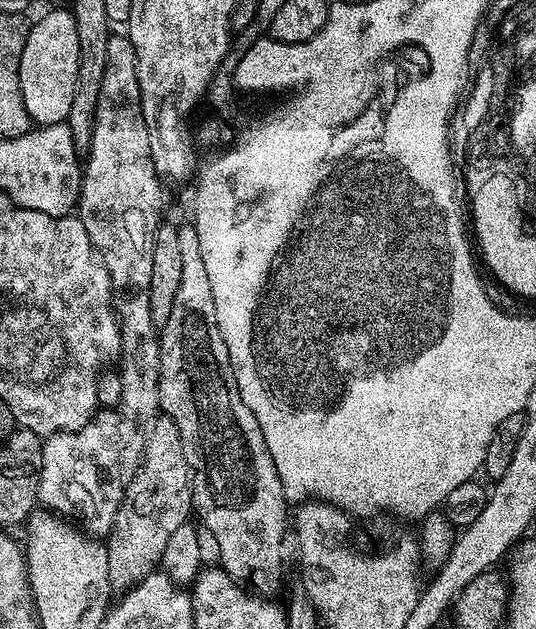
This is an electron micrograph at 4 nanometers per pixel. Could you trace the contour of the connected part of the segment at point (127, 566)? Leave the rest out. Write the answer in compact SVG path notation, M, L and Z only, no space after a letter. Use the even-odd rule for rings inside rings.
M161 416L152 425L152 431L144 449L144 458L140 461L140 467L134 480L130 480L126 488L124 499L118 508L118 516L114 516L112 531L106 535L113 591L123 592L131 586L137 586L146 575L153 573L160 566L162 552L166 552L166 544L170 541L170 536L181 524L189 521L193 510L192 476L186 464L180 433L172 418Z

